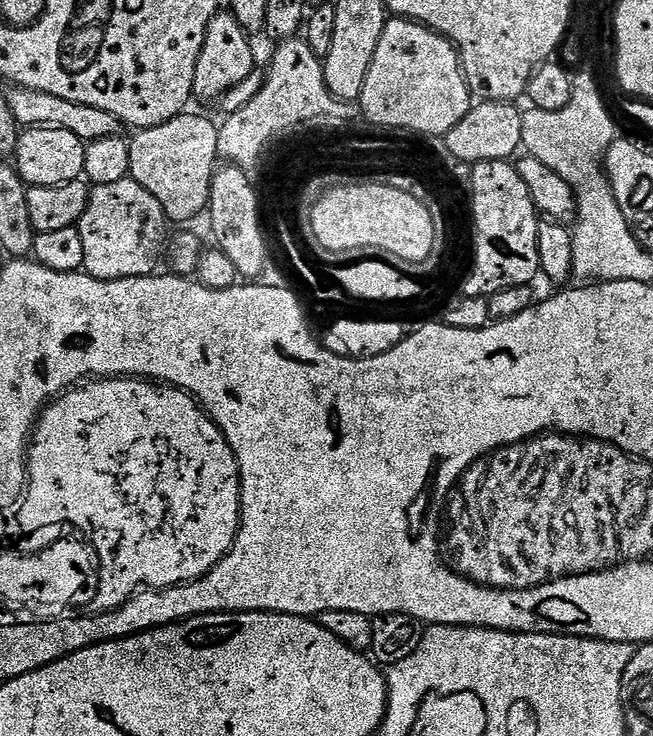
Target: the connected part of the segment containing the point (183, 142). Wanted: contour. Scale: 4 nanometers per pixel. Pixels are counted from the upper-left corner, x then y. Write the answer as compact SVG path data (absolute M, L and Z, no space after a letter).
M175 116L162 126L141 128L130 140L130 176L146 186L162 204L169 221L192 220L203 213L211 198L212 176L218 167L219 127L204 116Z

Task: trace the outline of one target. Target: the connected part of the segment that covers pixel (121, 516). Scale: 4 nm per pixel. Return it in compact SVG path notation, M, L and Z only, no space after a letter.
M100 384L82 392L76 392L76 396L68 396L68 400L56 404L56 408L52 408L52 412L48 412L48 416L44 416L44 424L40 424L40 432L36 432L35 445L36 448L29 448L26 457L26 462L32 466L32 492L28 492L28 504L24 504L24 516L20 516L20 519L24 523L24 528L36 528L36 524L52 524L52 520L74 522L77 524L78 530L85 532L97 546L102 548L98 558L100 559L100 569L103 571L103 588L101 588L99 599L96 599L95 608L117 608L120 605L120 600L124 600L124 596L128 596L128 592L132 592L132 588L136 588L136 584L176 584L176 580L188 580L188 576L200 576L200 572L204 572L204 568L208 568L208 564L216 565L228 553L230 546L234 546L234 538L240 529L240 471L238 470L238 462L234 458L234 450L230 450L230 442L226 442L224 431L204 413L204 409L197 404L196 397L191 396L189 392L184 392L180 388L147 388L143 384Z

